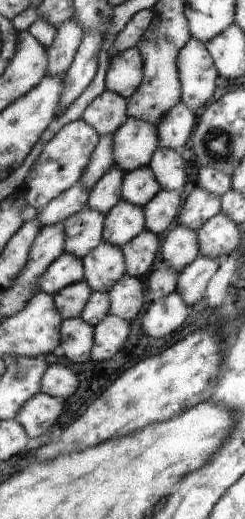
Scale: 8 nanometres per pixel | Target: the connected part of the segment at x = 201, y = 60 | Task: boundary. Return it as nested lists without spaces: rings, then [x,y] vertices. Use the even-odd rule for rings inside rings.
[[[194,37],[180,49],[176,59],[181,101],[190,110],[198,110],[216,92],[214,80],[218,78],[216,67],[206,45]]]

